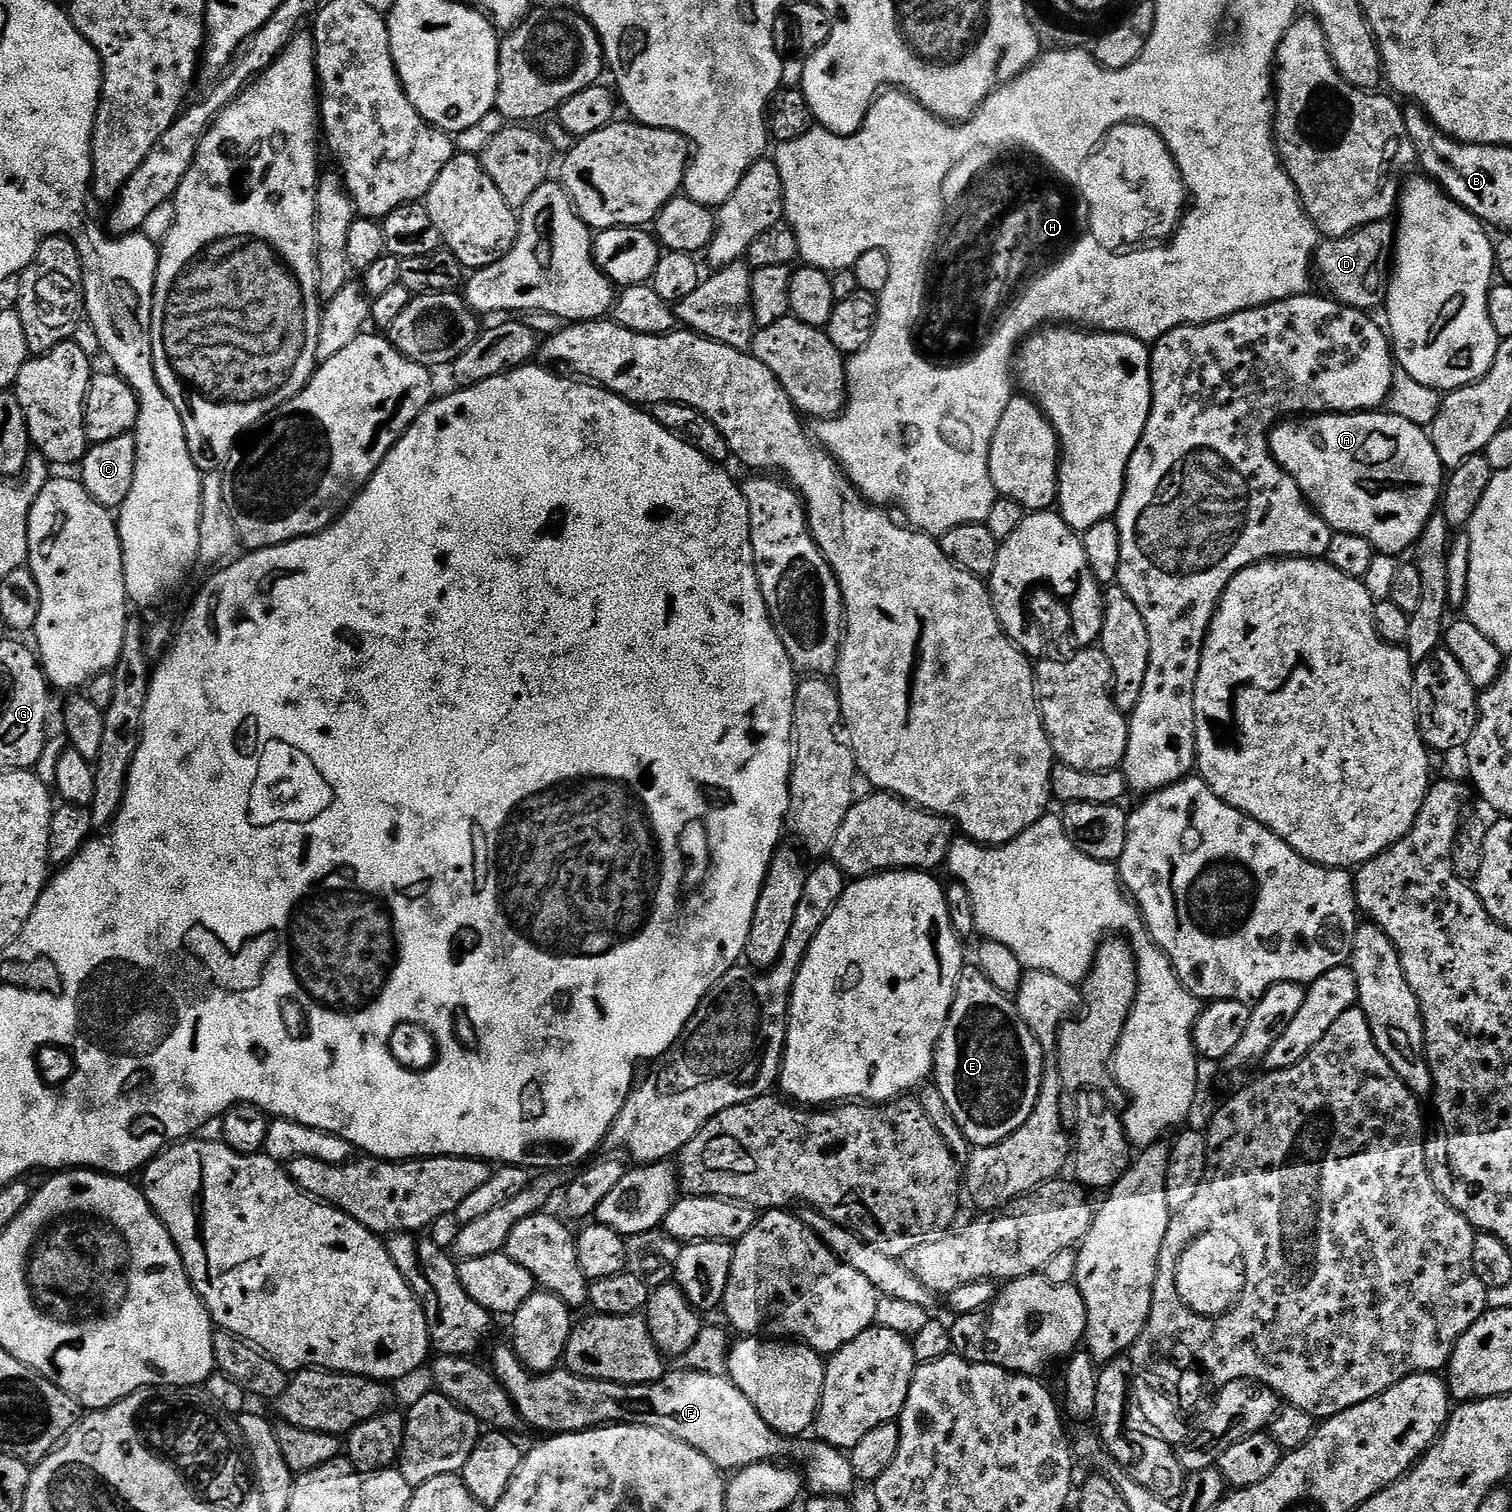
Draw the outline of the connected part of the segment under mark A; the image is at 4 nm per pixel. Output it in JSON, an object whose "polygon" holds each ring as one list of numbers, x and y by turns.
{"polygon":[[1373,410,1371,412,1350,412,1347,414,1312,414,1307,418,1288,418,1277,423,1268,434,1268,450,1273,460,1280,465,1283,475,1296,483,1301,496,1323,518,1325,524,1336,532,1349,532,1362,539,1377,553,1393,558,1399,557,1399,552,1406,553,1416,544,1427,521,1438,506,1438,497,1442,491,1442,465,1434,446,1429,440,1429,433,1421,425,1408,421,1404,417,1395,416,1388,410]]}

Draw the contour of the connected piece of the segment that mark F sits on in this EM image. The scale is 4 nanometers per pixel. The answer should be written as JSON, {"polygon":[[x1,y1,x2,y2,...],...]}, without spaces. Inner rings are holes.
{"polygon":[[515,1351,500,1352,496,1356,497,1368,494,1368,500,1385,503,1386,512,1403,516,1406,519,1419,536,1428,541,1428,544,1434,559,1434,562,1432,585,1432,587,1428,598,1428,605,1424,641,1424,662,1430,706,1454,710,1462,714,1462,721,1470,739,1470,749,1468,751,1464,776,1462,780,1456,788,1456,795,1450,797,1441,785,1438,773,1430,770,1425,754,1410,750,1398,734,1386,727,1375,715,1376,705,1372,669,1371,664,1379,652,1384,612,1384,608,1380,588,1380,585,1376,575,1376,567,1370,553,1370,547,1374,533,1374,520,1363,520,1357]]}

